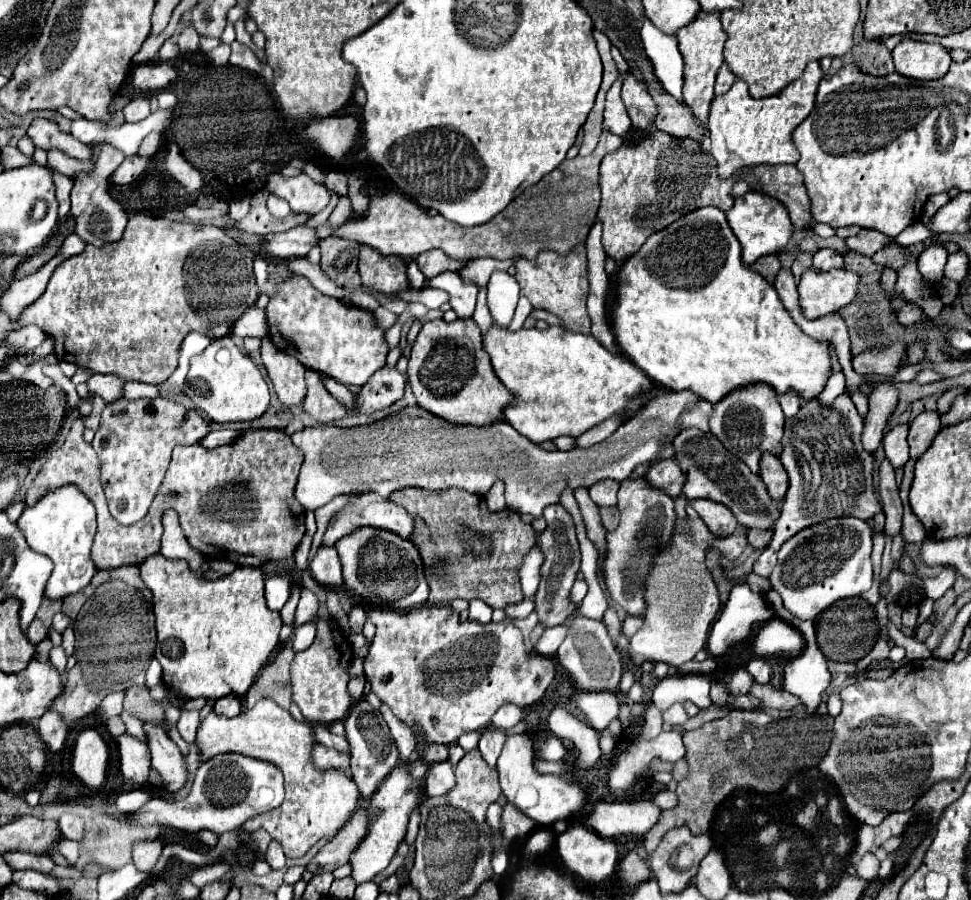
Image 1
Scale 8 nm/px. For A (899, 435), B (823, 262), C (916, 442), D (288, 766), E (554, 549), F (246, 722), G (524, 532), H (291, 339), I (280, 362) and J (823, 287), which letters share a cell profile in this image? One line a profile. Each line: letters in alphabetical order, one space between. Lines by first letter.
A
B
C
D F
E
G
H
I
J

